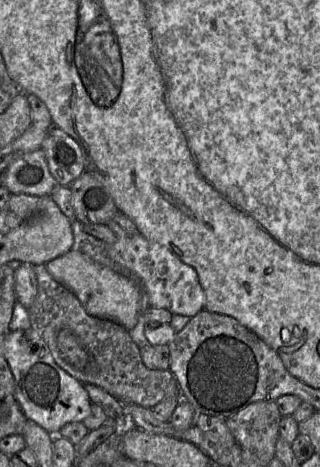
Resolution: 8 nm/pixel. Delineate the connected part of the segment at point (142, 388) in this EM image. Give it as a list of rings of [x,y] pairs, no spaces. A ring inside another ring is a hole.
[[[44,265],[34,266],[37,294],[28,309],[31,330],[46,343],[56,364],[83,384],[96,385],[123,404],[152,409],[166,397],[181,396],[169,369],[147,369],[137,345],[120,324],[90,316],[72,291],[54,280]]]

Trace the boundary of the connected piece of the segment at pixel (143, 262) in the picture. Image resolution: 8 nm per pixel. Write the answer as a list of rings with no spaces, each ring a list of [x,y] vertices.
[[[138,233],[106,245],[106,253],[117,265],[124,268],[116,270],[119,275],[129,276],[138,284],[140,290],[142,282],[152,308],[164,308],[172,315],[188,316],[190,319],[204,309],[205,294],[197,272],[193,267],[183,263],[167,247]]]

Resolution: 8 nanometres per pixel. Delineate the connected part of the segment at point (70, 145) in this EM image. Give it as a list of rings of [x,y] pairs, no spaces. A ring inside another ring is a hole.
[[[58,127],[48,130],[41,148],[57,184],[70,186],[86,171],[86,159],[80,146]]]

